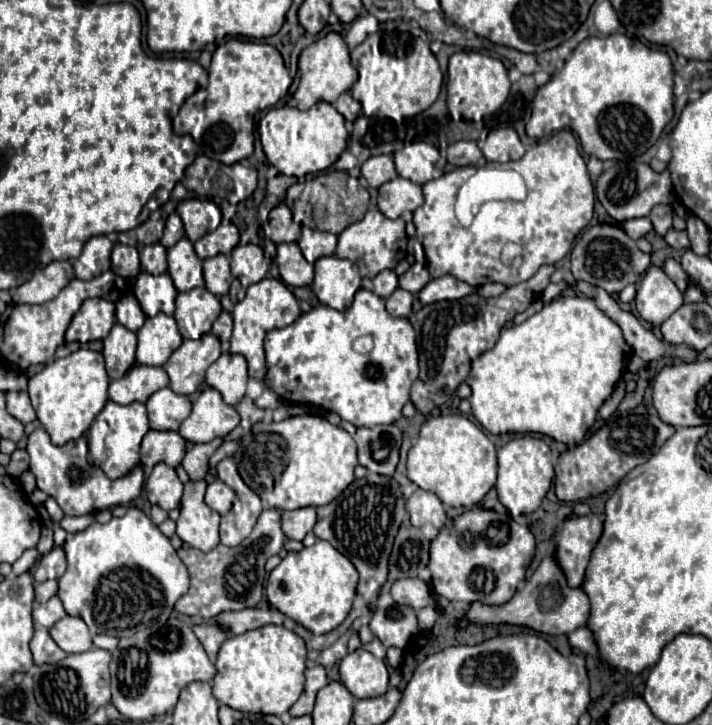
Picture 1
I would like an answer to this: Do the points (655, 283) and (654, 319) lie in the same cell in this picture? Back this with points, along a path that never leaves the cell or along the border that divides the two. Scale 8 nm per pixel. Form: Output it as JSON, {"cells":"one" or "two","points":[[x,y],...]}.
{"cells":"one","points":[[645,297]]}

